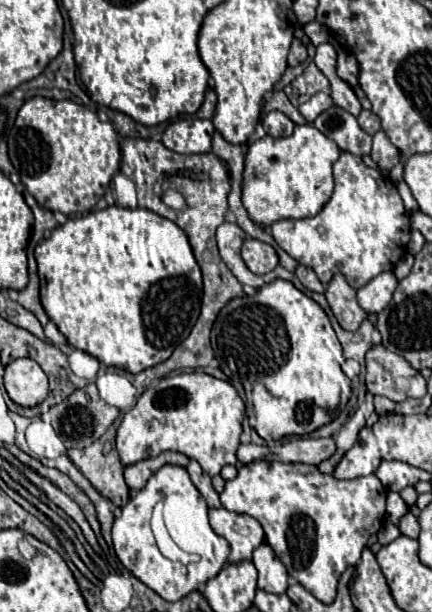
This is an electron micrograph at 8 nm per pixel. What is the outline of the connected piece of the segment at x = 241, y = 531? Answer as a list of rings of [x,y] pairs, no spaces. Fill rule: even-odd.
[[[224,507],[210,509],[210,525],[230,543],[232,553],[228,561],[232,563],[252,559],[254,549],[264,543],[264,529],[260,521],[242,513],[232,513]]]

